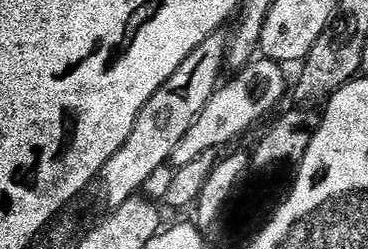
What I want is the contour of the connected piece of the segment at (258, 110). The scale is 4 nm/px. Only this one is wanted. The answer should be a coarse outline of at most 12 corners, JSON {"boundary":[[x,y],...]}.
{"boundary":[[252,59],[216,88],[170,163],[245,135],[288,91],[274,60]]}

